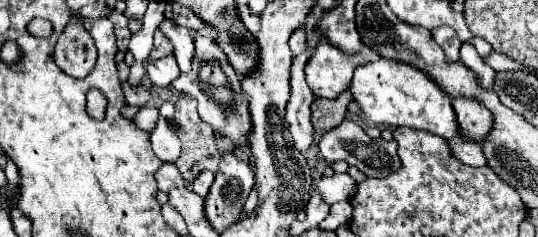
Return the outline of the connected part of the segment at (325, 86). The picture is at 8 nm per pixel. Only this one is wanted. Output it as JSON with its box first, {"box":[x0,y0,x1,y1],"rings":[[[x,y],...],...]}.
{"box":[305,41,379,99],"rings":[[[319,41],[305,65],[305,79],[315,97],[335,99],[349,87],[357,63],[379,58],[377,51],[363,46],[363,51],[351,59],[333,45],[327,45],[327,41]]]}

